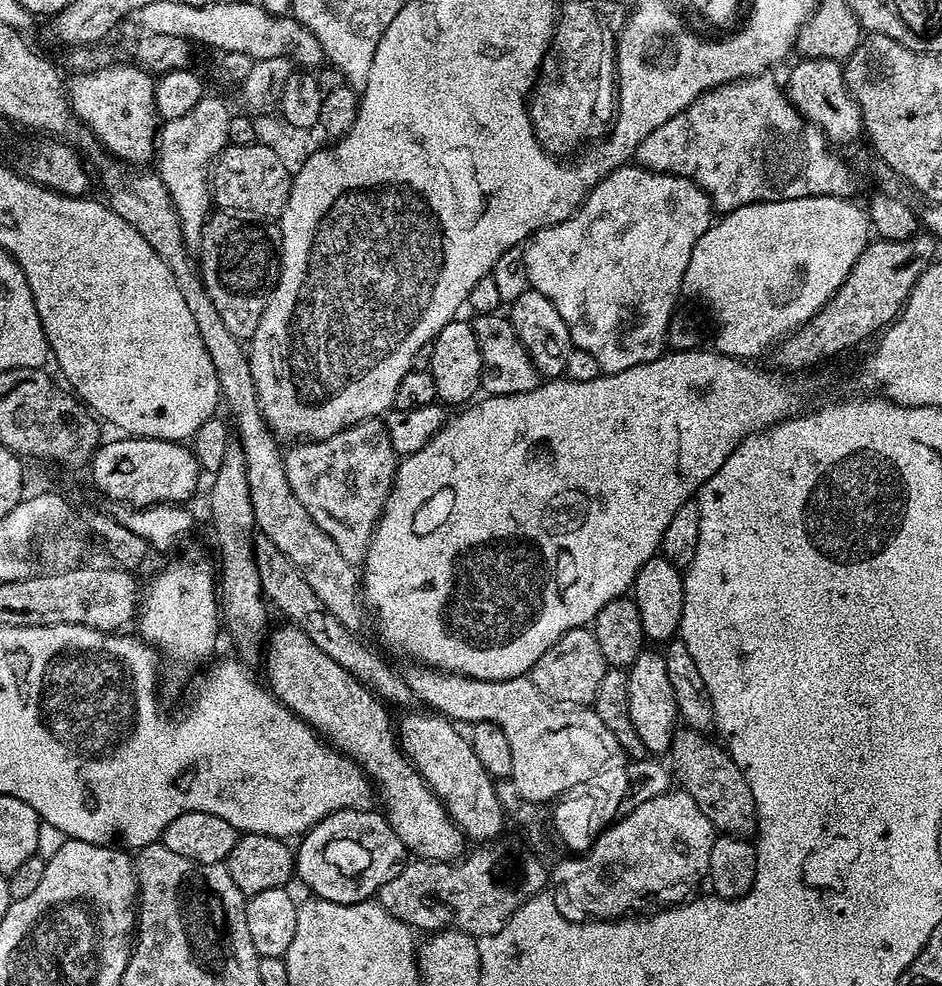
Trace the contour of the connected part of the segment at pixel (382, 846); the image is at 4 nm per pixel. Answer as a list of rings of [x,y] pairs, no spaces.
[[[367,807],[340,808],[303,833],[299,841],[300,849],[297,847],[294,852],[294,876],[312,891],[309,893],[313,897],[329,900],[335,904],[357,904],[363,900],[373,899],[380,887],[397,877],[403,870],[406,849],[402,838],[398,838],[398,834],[388,823],[387,815],[379,811],[378,813],[368,811]]]

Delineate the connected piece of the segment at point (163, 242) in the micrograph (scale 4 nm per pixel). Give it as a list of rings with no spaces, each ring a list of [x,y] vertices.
[[[122,166],[120,168],[120,170],[110,171],[109,177],[104,182],[105,186],[108,187],[106,203],[113,212],[117,212],[122,219],[137,228],[146,240],[154,246],[156,253],[170,266],[174,278],[182,290],[182,298],[185,299],[186,306],[190,309],[190,315],[193,316],[194,323],[198,325],[198,334],[202,334],[202,346],[206,346],[206,354],[210,354],[210,362],[214,362],[214,370],[218,374],[218,382],[220,383],[220,393],[226,404],[228,400],[229,406],[232,407],[232,416],[236,419],[236,430],[234,426],[234,432],[235,435],[236,432],[240,435],[238,443],[240,449],[244,452],[246,462],[246,482],[250,490],[252,519],[258,532],[261,532],[259,535],[272,541],[278,550],[284,553],[286,558],[301,572],[302,578],[310,584],[318,598],[321,599],[322,606],[326,610],[330,610],[330,613],[338,618],[342,626],[359,630],[364,624],[366,608],[362,603],[361,593],[358,591],[357,569],[344,557],[342,550],[338,550],[334,538],[330,538],[330,534],[323,532],[318,526],[318,522],[314,522],[314,518],[310,518],[310,514],[306,514],[306,506],[302,506],[302,502],[298,502],[298,498],[290,490],[290,482],[286,478],[286,470],[284,469],[282,450],[276,446],[277,441],[270,435],[270,429],[264,422],[264,415],[260,413],[260,404],[256,400],[254,380],[250,374],[248,352],[242,341],[234,338],[234,334],[230,334],[230,330],[226,330],[222,317],[218,315],[218,310],[214,310],[214,302],[210,302],[210,294],[204,288],[204,282],[198,273],[197,265],[194,263],[193,257],[192,260],[188,257],[190,248],[189,245],[184,243],[180,219],[174,210],[172,199],[162,182],[162,178],[155,171],[140,172],[144,170],[136,166]]]

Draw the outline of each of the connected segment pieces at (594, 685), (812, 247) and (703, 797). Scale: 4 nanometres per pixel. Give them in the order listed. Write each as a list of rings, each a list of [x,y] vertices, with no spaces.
[[[585,626],[562,634],[562,638],[558,638],[558,642],[554,642],[542,658],[538,658],[530,678],[541,694],[561,706],[588,706],[595,701],[605,671],[602,650],[598,650],[598,638],[591,627]]]
[[[807,196],[806,198],[794,198],[793,200],[763,200],[757,204],[747,204],[741,208],[736,208],[733,212],[723,213],[713,224],[698,238],[694,250],[690,254],[690,262],[686,266],[684,275],[683,295],[697,296],[706,307],[712,311],[712,316],[716,319],[716,344],[715,347],[723,352],[725,356],[737,358],[752,358],[759,352],[764,352],[773,347],[781,338],[789,332],[800,327],[807,320],[811,320],[822,306],[832,298],[832,295],[846,282],[854,262],[862,254],[862,250],[870,242],[870,221],[865,209],[856,204],[851,204],[851,199],[842,196]]]
[[[686,726],[679,727],[672,738],[670,757],[680,771],[683,791],[690,793],[694,802],[698,802],[702,814],[706,814],[717,833],[751,837],[758,828],[754,794],[744,777],[734,771],[727,749],[715,739],[708,738],[705,733],[695,732]]]

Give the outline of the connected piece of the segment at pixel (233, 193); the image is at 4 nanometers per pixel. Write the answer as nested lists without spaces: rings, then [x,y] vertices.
[[[260,143],[238,146],[229,144],[220,153],[214,164],[214,175],[210,183],[217,205],[233,208],[236,212],[249,212],[252,216],[279,217],[288,204],[292,189],[293,173],[283,166],[281,160],[270,148]]]

